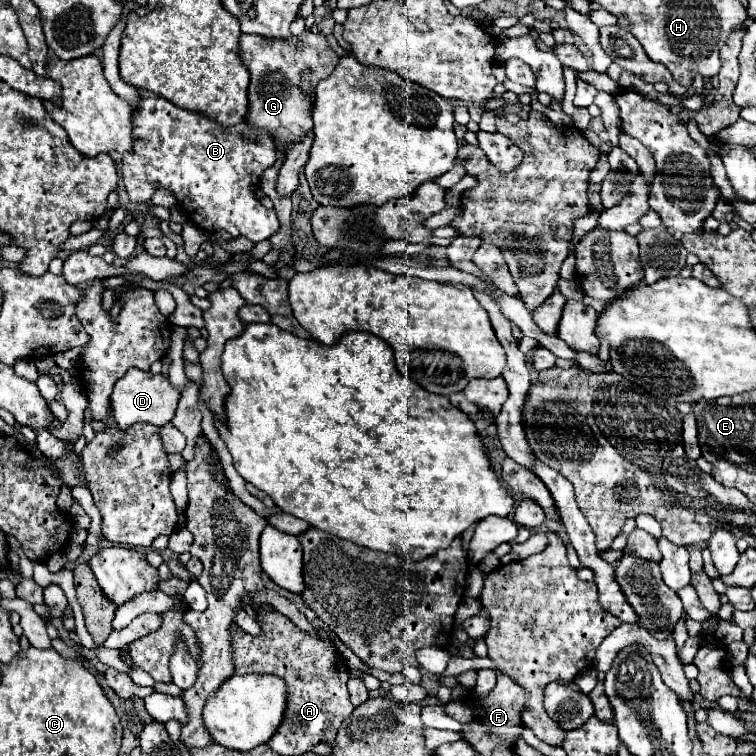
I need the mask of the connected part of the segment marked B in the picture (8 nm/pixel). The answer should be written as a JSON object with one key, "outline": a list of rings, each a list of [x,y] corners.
{"outline":[[[148,90],[138,94],[140,102],[132,112],[134,150],[122,160],[130,202],[144,204],[156,190],[170,190],[186,220],[204,232],[224,230],[232,238],[244,236],[254,244],[274,236],[280,230],[278,216],[256,198],[262,172],[276,162],[274,138],[254,130],[246,120],[226,128],[206,114],[184,110]]]}

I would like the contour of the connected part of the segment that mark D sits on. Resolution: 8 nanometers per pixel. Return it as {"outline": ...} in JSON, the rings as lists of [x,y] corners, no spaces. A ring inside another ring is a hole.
{"outline":[[[130,368],[114,386],[114,392],[110,396],[110,418],[118,424],[120,430],[128,430],[136,422],[162,426],[174,418],[178,400],[180,392],[168,382],[168,378],[164,378],[162,374]]]}

